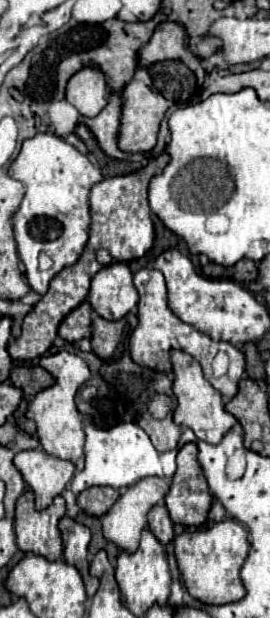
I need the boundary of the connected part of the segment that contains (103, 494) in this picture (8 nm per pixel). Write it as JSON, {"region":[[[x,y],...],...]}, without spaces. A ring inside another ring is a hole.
{"region":[[[98,486],[98,488],[88,488],[84,492],[78,494],[78,508],[84,510],[86,514],[92,514],[92,516],[104,516],[114,500],[118,500],[120,492],[116,488],[110,488],[110,486]]]}

